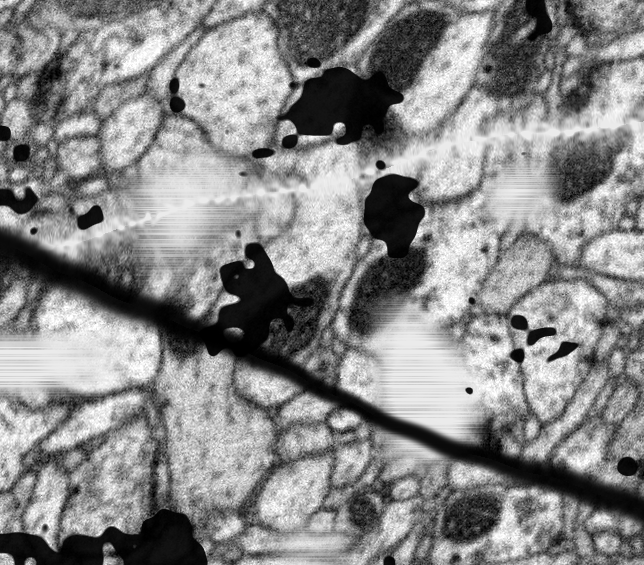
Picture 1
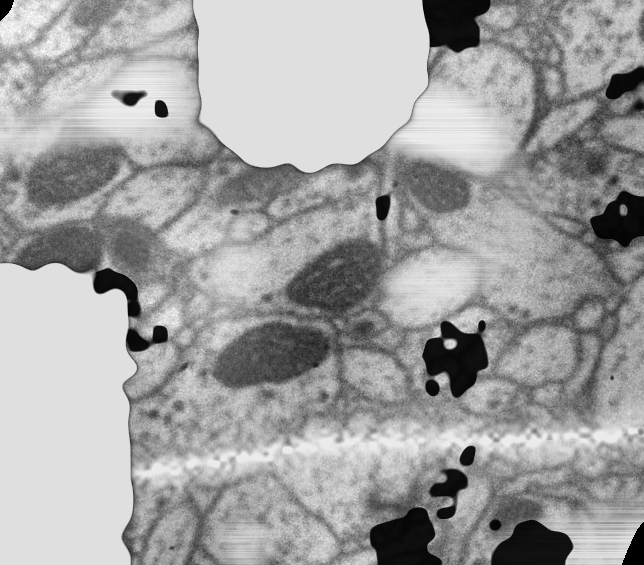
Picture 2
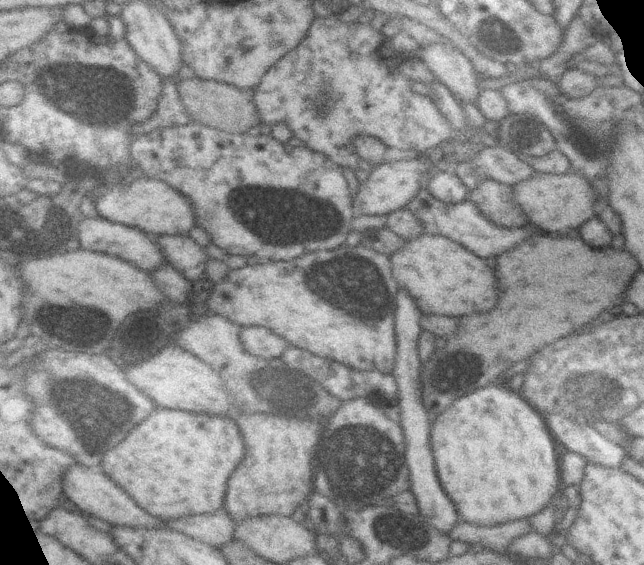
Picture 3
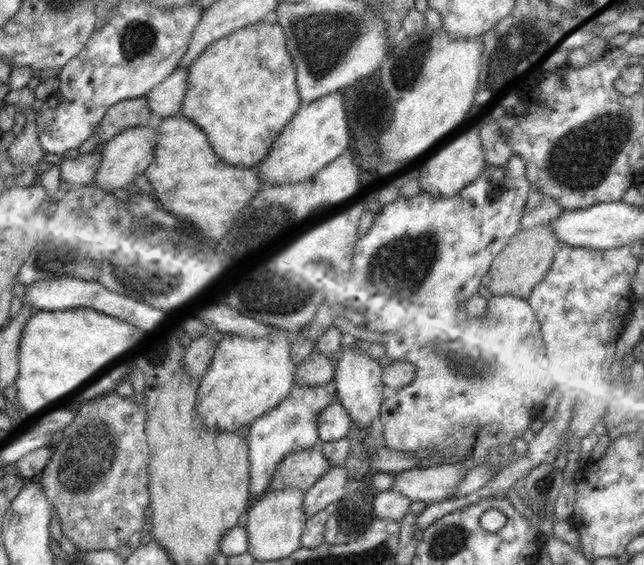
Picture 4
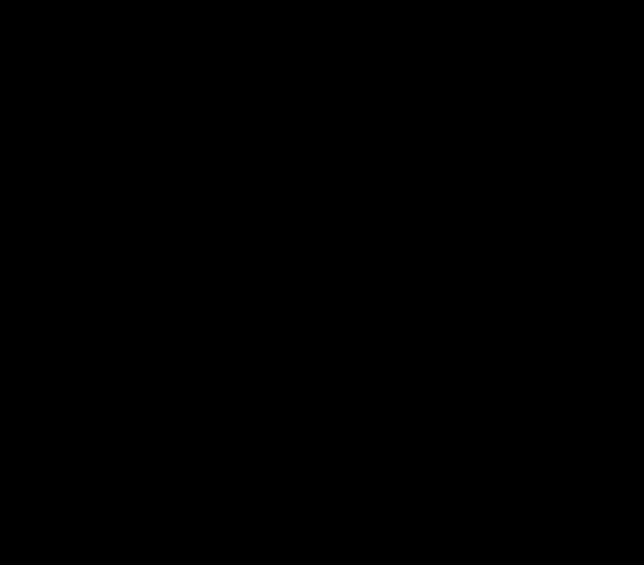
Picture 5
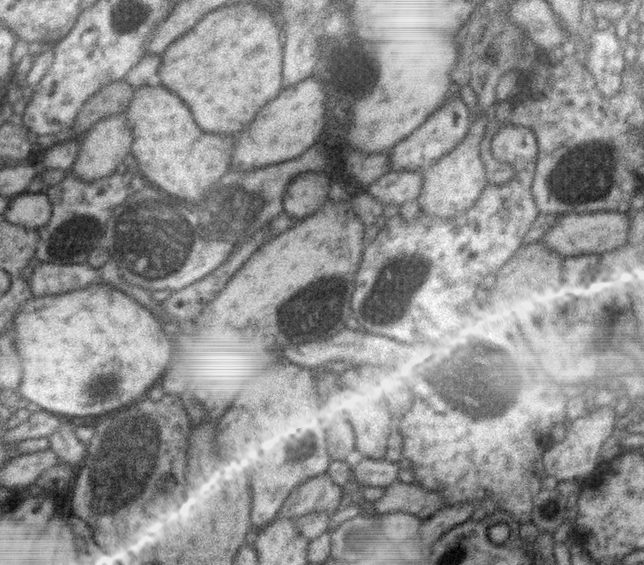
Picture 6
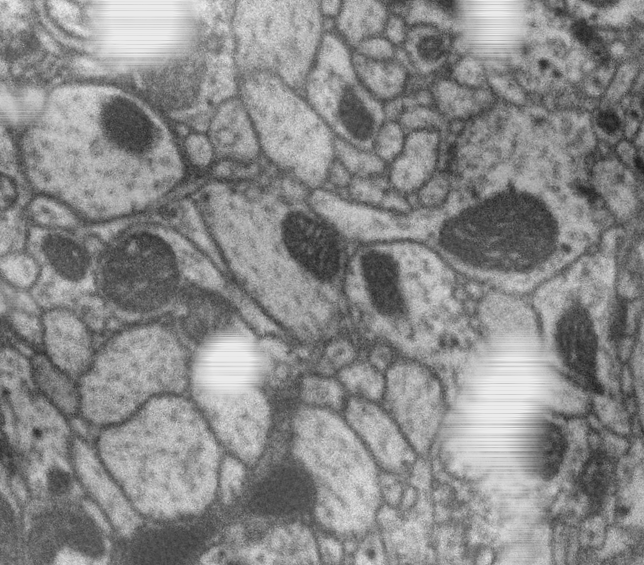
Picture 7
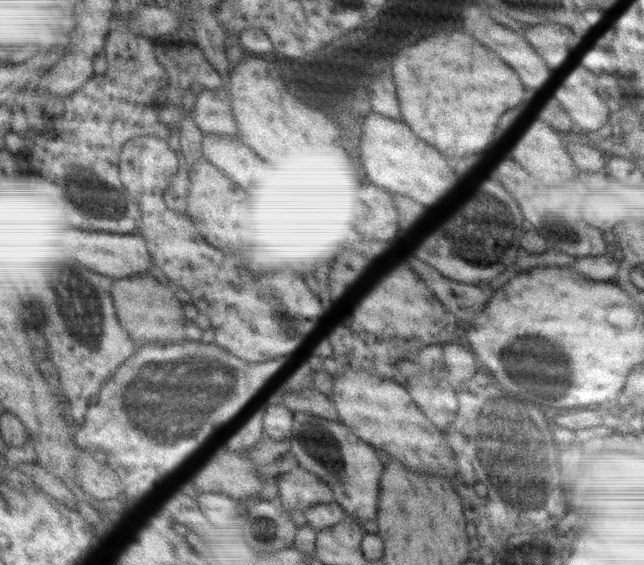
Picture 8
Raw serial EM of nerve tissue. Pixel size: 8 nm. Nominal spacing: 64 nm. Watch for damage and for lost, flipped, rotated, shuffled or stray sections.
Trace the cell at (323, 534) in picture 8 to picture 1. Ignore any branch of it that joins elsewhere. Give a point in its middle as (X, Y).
(294, 491)

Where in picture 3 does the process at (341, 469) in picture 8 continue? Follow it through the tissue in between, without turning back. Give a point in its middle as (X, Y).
(462, 221)

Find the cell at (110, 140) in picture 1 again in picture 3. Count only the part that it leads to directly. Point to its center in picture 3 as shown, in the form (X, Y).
(275, 537)

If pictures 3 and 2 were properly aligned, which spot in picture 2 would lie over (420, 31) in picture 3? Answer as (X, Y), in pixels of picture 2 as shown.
(442, 528)

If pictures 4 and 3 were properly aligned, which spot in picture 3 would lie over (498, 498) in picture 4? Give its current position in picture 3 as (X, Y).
(440, 11)

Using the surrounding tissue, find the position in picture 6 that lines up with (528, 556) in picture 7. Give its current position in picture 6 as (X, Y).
(600, 66)

